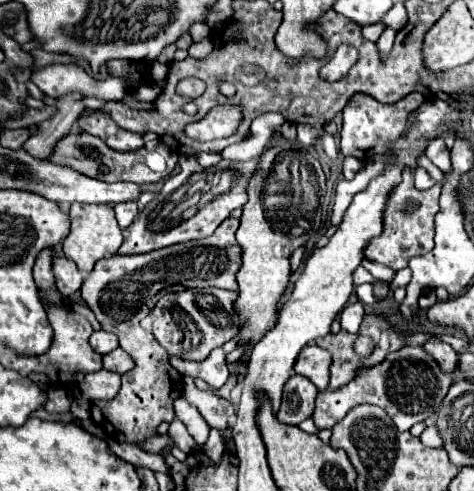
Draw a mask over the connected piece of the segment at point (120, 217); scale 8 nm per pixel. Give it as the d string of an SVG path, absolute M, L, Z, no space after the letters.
M136 202L116 204L114 212L116 212L116 220L118 220L120 228L128 228L132 224L132 220L136 218L136 214L138 214L138 204Z

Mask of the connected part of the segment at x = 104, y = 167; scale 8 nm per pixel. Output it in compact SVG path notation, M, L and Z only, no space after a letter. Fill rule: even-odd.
M68 134L60 140L60 146L56 146L56 154L52 154L50 162L62 164L62 166L72 166L74 170L78 170L84 176L102 180L102 182L134 182L134 184L150 184L150 182L158 182L162 178L168 178L176 164L178 164L178 154L170 152L166 148L166 144L162 144L160 140L154 142L146 142L144 148L136 150L136 152L116 152L112 148L108 148L100 138L96 136L88 136L88 134ZM148 152L158 152L164 156L166 160L166 170L164 172L154 172L148 166L144 166L140 162L140 154L148 154Z

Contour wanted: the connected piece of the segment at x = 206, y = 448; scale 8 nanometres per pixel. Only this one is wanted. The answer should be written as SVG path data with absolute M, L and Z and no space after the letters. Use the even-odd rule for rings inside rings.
M214 428L210 430L210 438L202 446L202 452L206 452L212 462L218 462L222 458L222 454L224 454L224 442L222 442L222 436L220 436L218 430L214 430Z

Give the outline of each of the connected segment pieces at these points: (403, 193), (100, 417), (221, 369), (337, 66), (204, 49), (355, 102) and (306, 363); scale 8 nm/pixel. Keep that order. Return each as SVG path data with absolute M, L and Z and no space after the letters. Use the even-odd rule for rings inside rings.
M404 172L404 180L396 186L396 190L390 194L388 198L388 206L384 212L384 232L380 234L380 238L374 238L368 244L366 250L366 258L386 264L394 270L402 270L408 266L408 260L412 256L420 256L426 254L434 248L434 216L440 210L440 192L442 192L442 184L432 186L430 190L416 190L412 184L412 172Z
M226 218L218 230L202 240L190 240L190 242L180 242L168 248L160 248L148 254L138 254L138 256L112 256L108 260L100 260L96 262L94 270L88 274L88 278L84 280L80 292L84 302L92 308L92 312L96 314L98 322L102 324L102 330L112 332L118 336L120 348L126 350L134 362L136 368L130 370L128 374L122 376L122 388L116 394L116 398L112 400L94 400L92 402L92 420L96 424L104 422L104 430L110 436L116 438L124 438L130 444L136 444L144 438L154 436L154 430L158 424L162 422L172 422L176 418L174 408L172 408L172 380L170 380L170 372L168 372L168 352L162 350L158 346L158 342L154 340L154 336L150 332L146 332L140 322L142 318L150 312L148 308L148 300L160 292L162 286L174 286L174 284L182 284L184 288L208 288L208 286L216 286L216 288L224 288L224 290L238 290L238 282L236 282L236 272L240 270L240 262L242 262L242 248L236 242L236 228L238 228L240 220L238 218Z
M214 348L208 358L204 358L202 362L192 362L192 360L184 360L180 356L170 356L170 364L182 374L182 376L190 376L190 378L202 378L204 382L210 384L210 388L220 388L226 378L230 376L228 366L226 366L226 352L222 348Z
M345 44L340 45L336 52L328 58L328 62L320 68L320 78L330 80L330 82L342 80L348 74L348 70L356 64L356 60L358 60L356 48Z
M208 36L200 42L194 42L190 48L188 48L188 54L192 58L206 58L208 54L212 52L212 39Z
M412 92L406 98L398 100L396 104L378 104L372 96L368 94L354 94L346 108L344 108L344 124L342 124L342 140L340 140L340 152L344 156L354 156L362 162L368 162L372 156L378 154L386 154L388 150L388 142L396 140L400 136L400 132L406 128L406 120L408 114L412 110L416 110L420 104L424 102L424 94L422 92Z
M306 346L300 352L300 358L296 360L296 372L302 374L304 378L308 378L310 382L314 382L314 386L322 392L328 388L328 380L330 380L330 364L332 364L332 356L328 350L314 346Z

